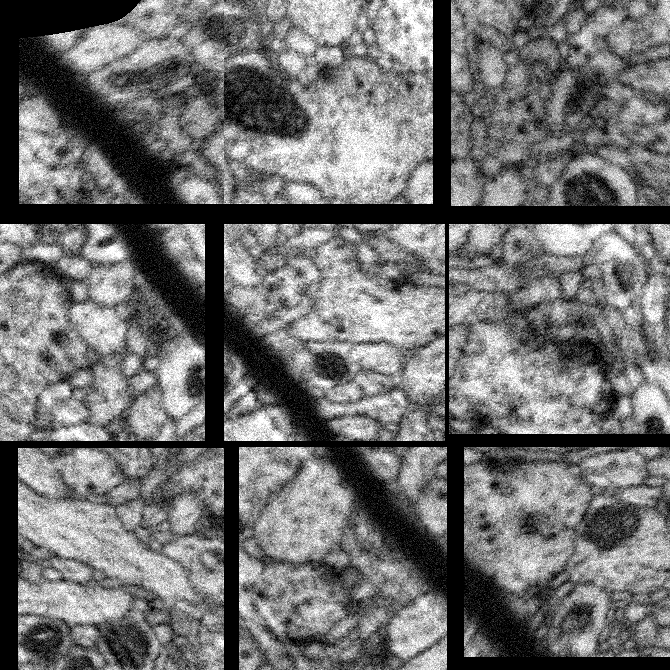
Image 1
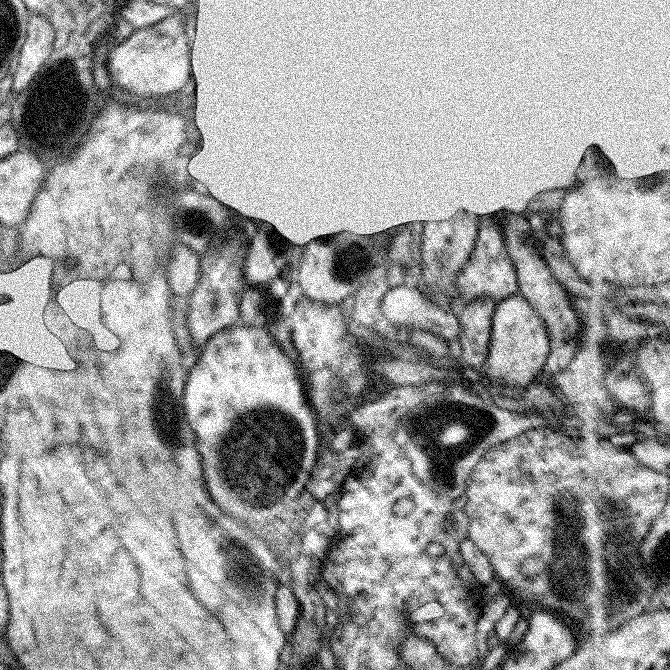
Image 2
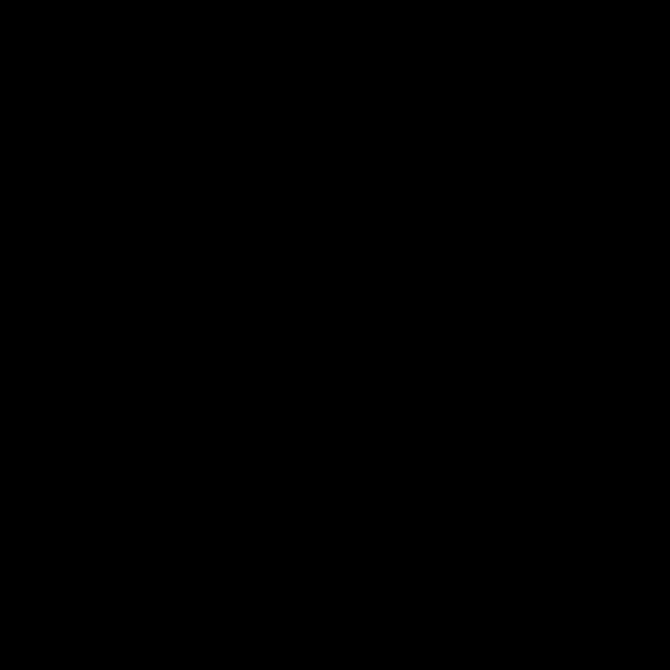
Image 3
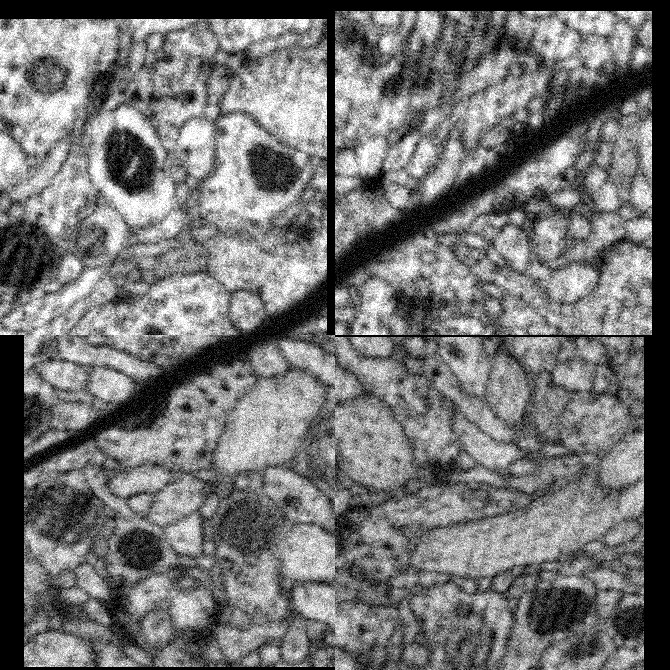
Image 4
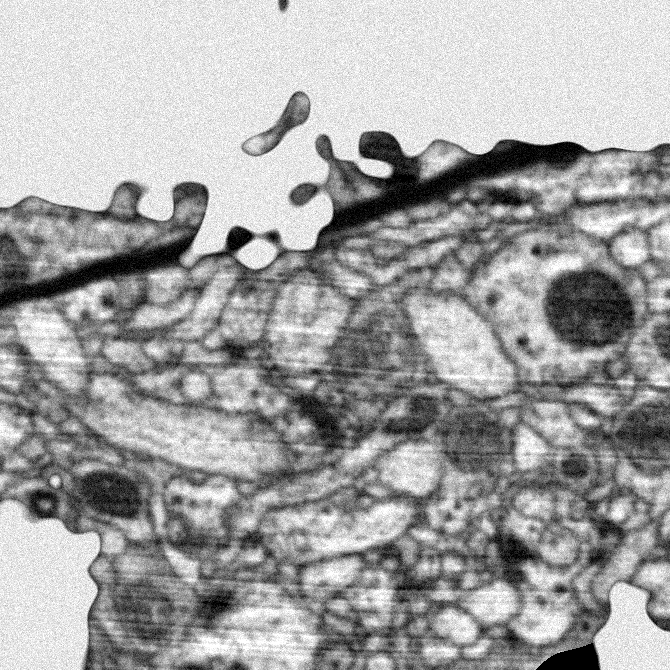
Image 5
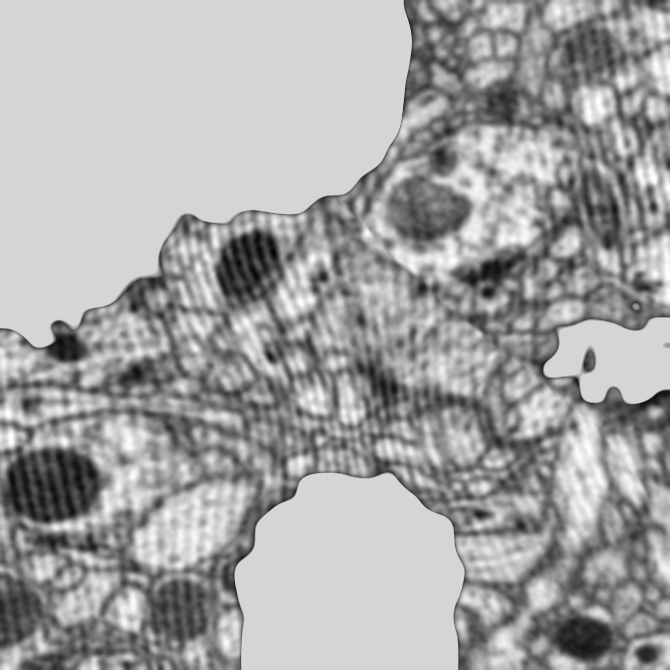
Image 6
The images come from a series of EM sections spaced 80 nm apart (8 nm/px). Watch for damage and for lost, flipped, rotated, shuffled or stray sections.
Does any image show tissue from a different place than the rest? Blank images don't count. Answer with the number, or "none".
2

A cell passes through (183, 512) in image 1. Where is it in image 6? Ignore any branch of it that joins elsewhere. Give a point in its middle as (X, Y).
(387, 449)

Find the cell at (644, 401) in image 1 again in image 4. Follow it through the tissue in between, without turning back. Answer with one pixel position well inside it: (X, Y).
(32, 345)

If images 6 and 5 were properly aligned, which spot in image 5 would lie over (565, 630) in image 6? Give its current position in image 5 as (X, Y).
(122, 489)

